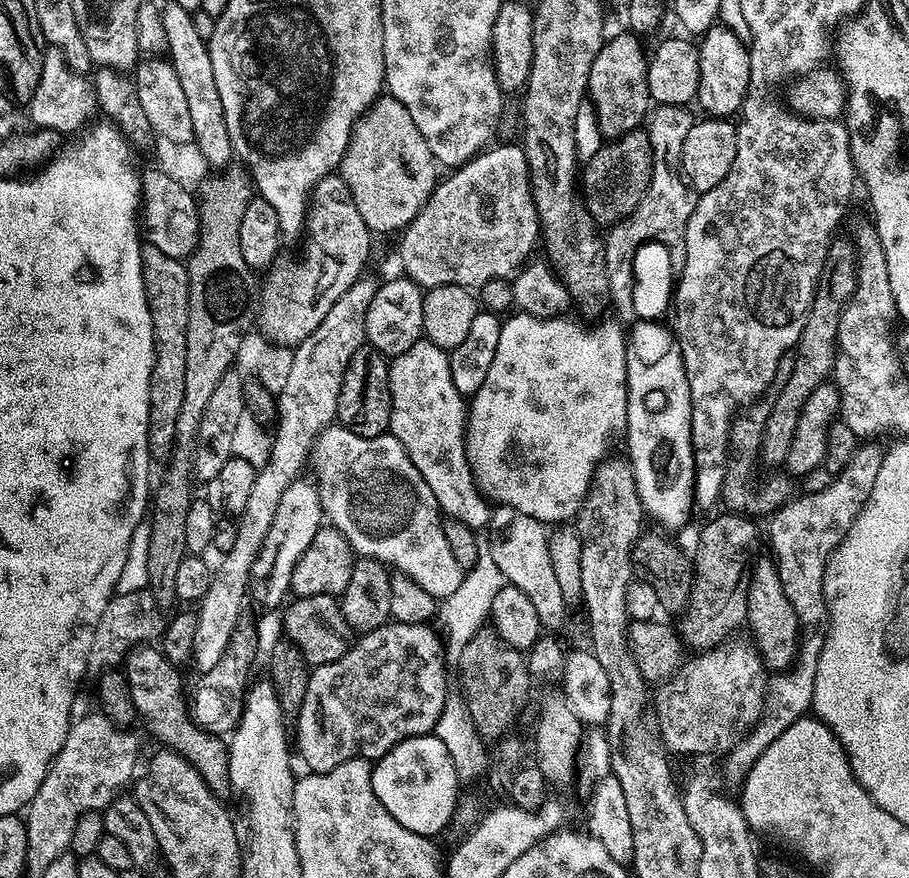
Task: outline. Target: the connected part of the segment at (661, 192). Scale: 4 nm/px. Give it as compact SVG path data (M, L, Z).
M661 104L653 109L646 128L654 149L651 184L647 187L647 193L643 195L642 201L631 215L623 220L628 226L632 225L632 228L628 238L624 238L622 242L624 244L622 250L628 250L626 240L634 240L634 246L640 250L646 242L661 237L662 232L674 234L689 227L688 220L694 212L694 206L697 205L699 193L683 180L681 173L675 167L670 168L670 165L674 166L679 161L684 134L689 132L694 122L693 116L687 112L683 105Z

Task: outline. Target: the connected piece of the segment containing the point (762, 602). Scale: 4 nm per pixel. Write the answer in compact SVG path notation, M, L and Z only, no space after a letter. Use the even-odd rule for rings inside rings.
M773 557L762 558L755 564L748 592L745 591L744 597L747 608L746 624L754 631L753 639L757 640L759 644L778 644L778 660L774 660L774 662L767 660L765 669L770 672L782 672L789 669L800 652L801 622L785 592L779 567Z

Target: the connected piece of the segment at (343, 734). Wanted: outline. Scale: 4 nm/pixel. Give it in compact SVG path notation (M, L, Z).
M409 624L395 632L391 626L361 635L357 644L353 643L337 662L317 664L309 671L308 696L320 707L320 720L324 723L324 732L312 728L312 700L302 702L298 719L295 721L294 736L300 739L300 756L308 760L312 756L312 740L325 736L328 740L337 740L348 750L347 755L361 760L381 760L392 748L397 748L404 740L415 736L426 736L437 731L448 704L448 676L446 667L440 658L440 646L432 633L424 631L421 624Z

